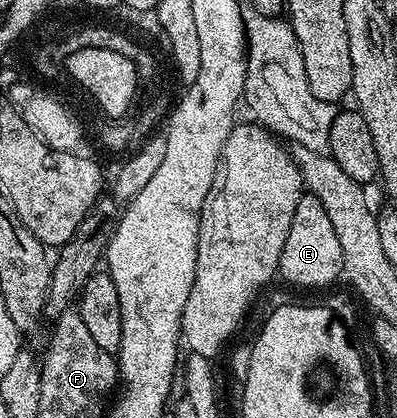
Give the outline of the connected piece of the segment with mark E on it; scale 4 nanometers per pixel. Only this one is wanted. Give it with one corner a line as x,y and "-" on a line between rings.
305,193
297,201
293,225
289,225
289,237
285,237
285,249
281,249
278,278
295,287
327,287
335,278
340,278
342,270
341,241
337,241
329,213
325,213
325,205
315,195

